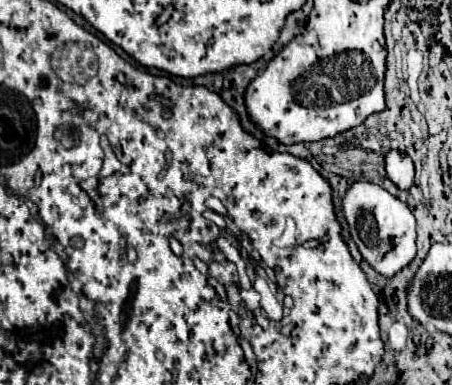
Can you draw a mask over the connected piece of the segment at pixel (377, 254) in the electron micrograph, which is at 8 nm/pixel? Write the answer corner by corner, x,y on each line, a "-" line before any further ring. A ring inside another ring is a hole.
355,181
341,199
341,211
349,225
351,239
361,251
363,259
381,275
391,277
401,271
417,253
415,247
415,217
409,207
381,185
369,181

